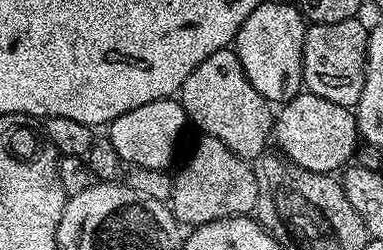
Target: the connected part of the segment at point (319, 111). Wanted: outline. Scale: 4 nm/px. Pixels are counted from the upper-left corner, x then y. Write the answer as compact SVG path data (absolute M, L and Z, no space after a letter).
M304 90L278 109L273 120L273 140L279 143L278 151L297 166L335 174L356 155L361 137L352 109L337 106L337 102L329 102L329 98Z

